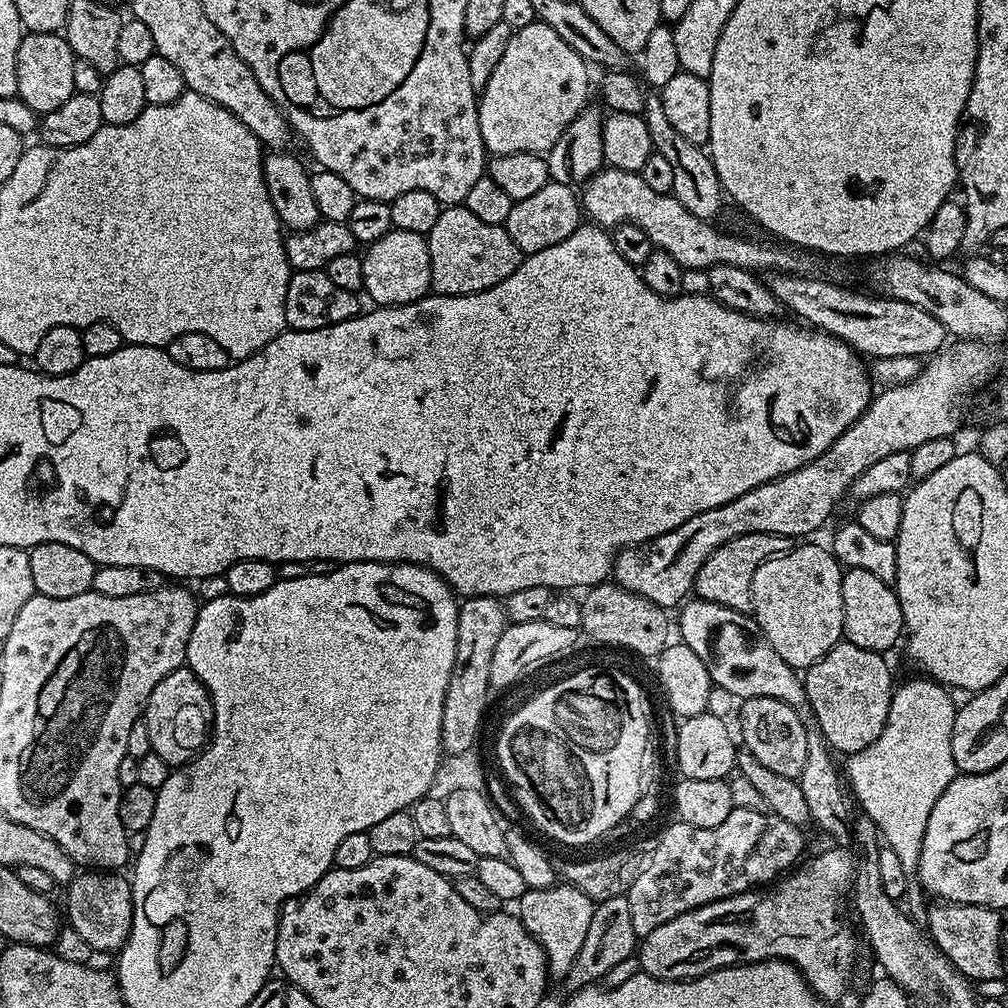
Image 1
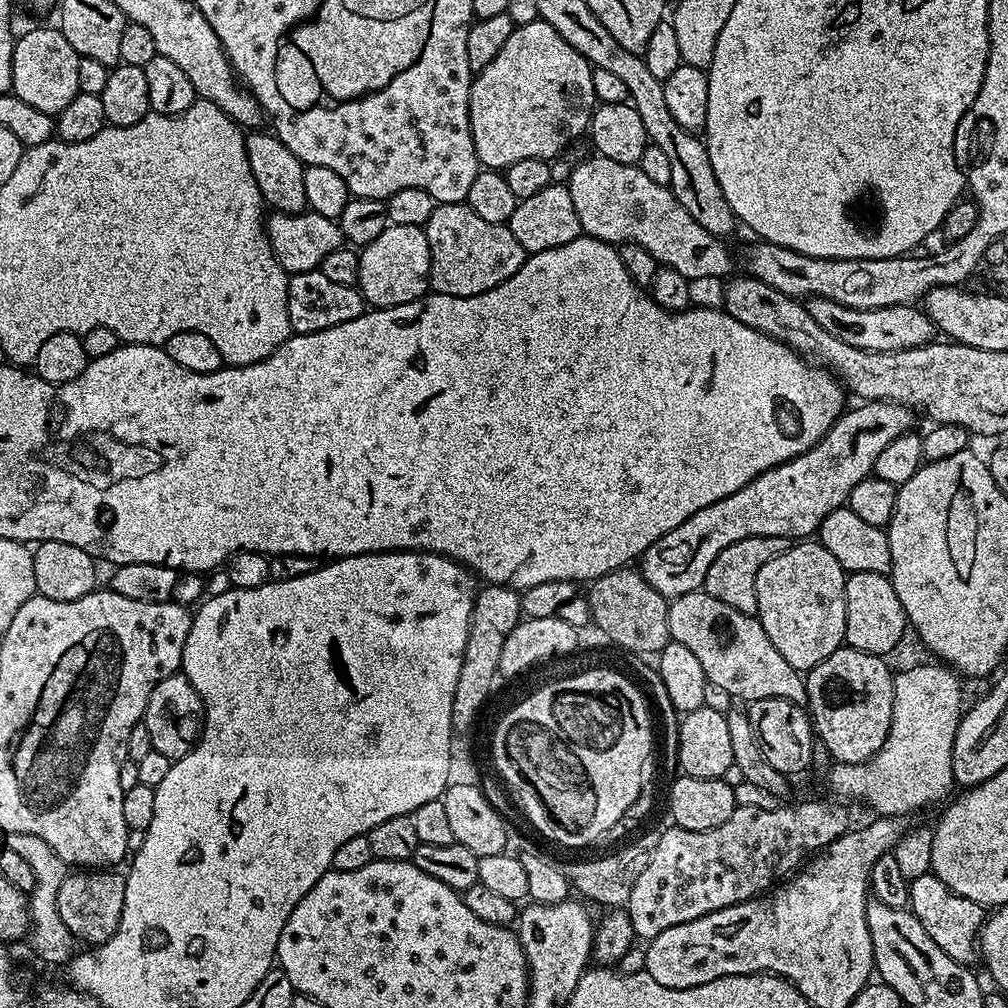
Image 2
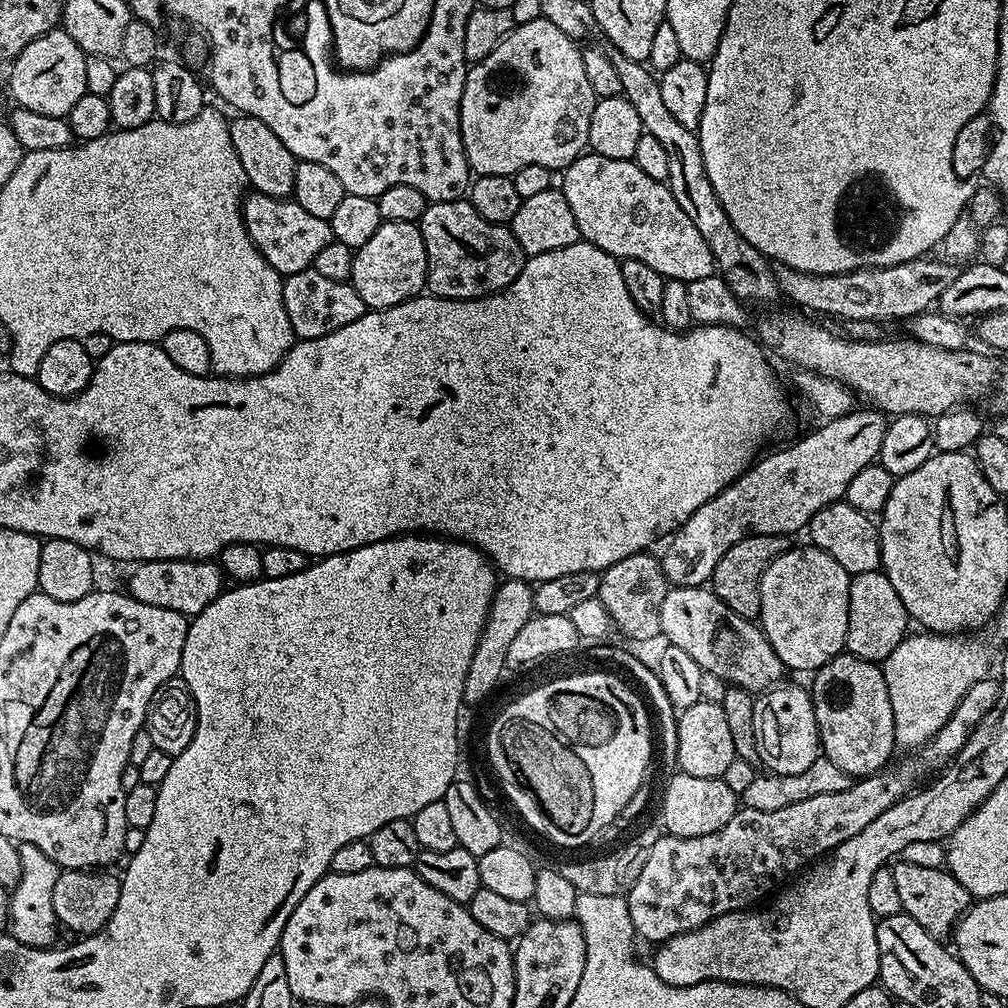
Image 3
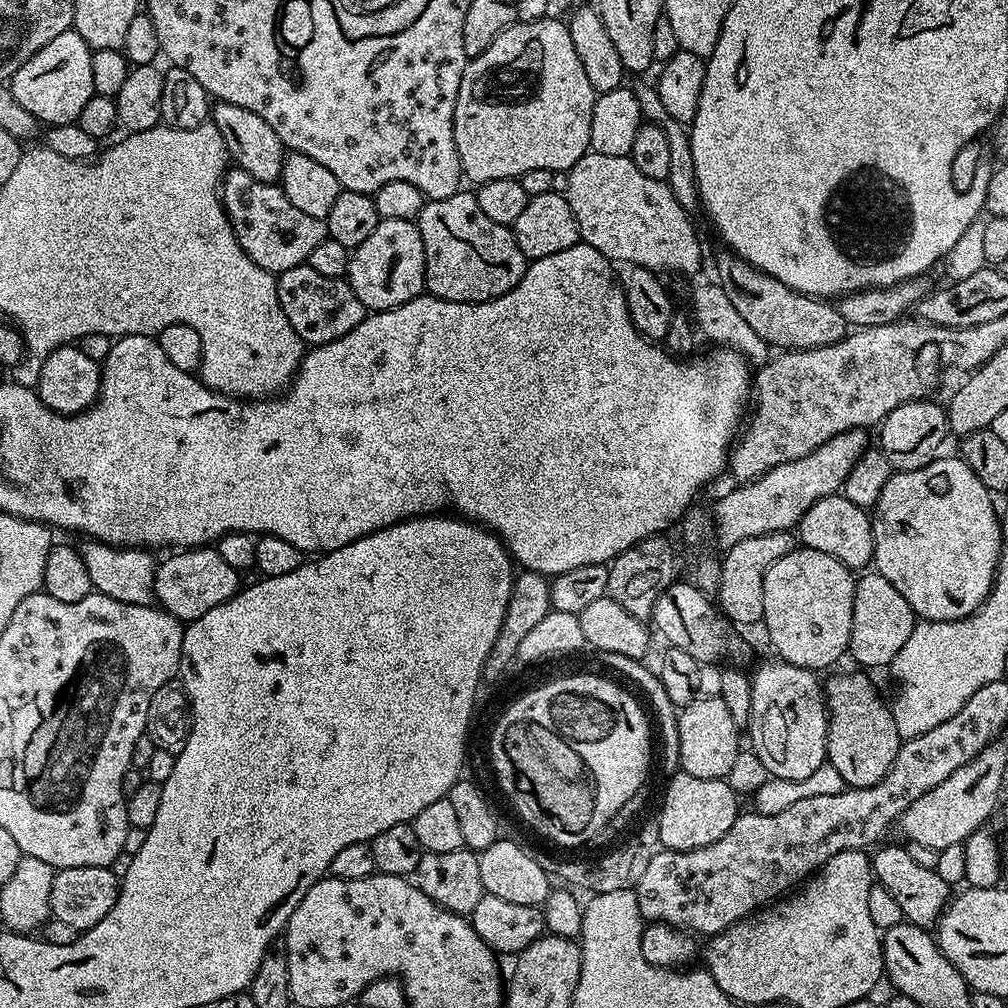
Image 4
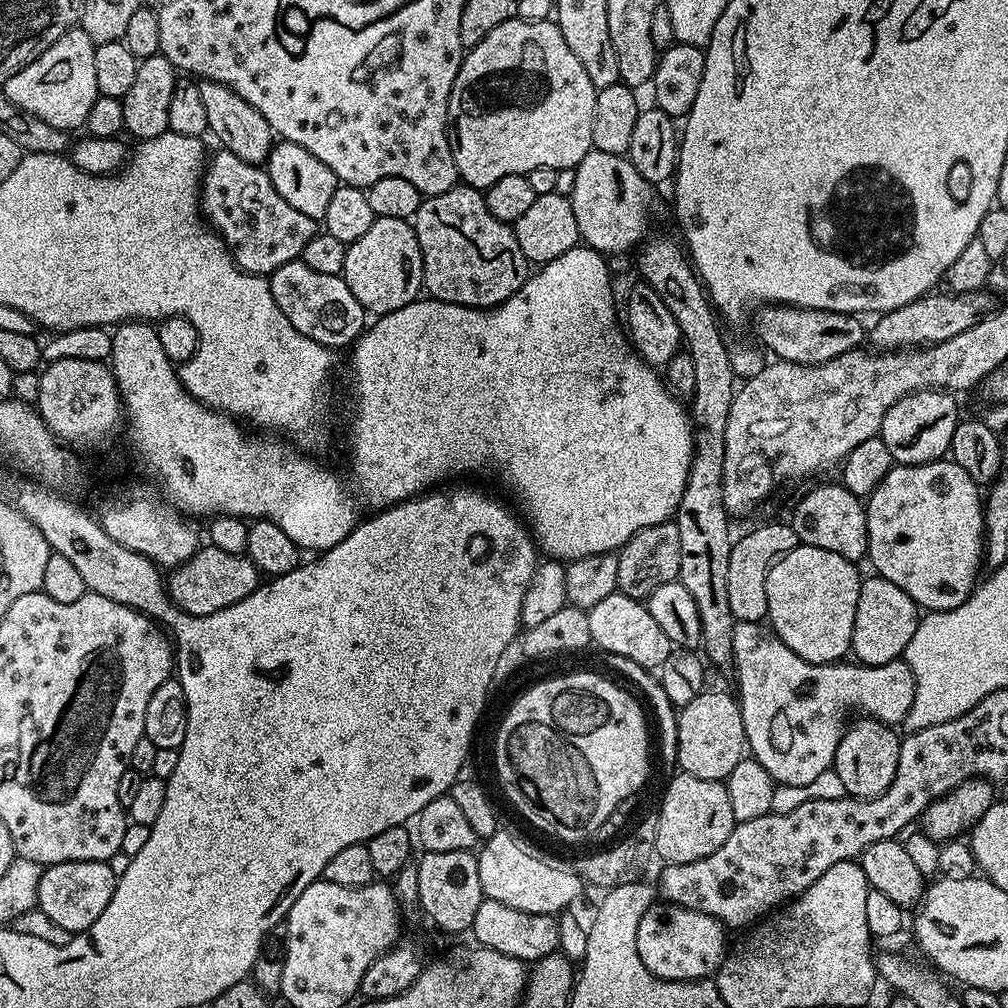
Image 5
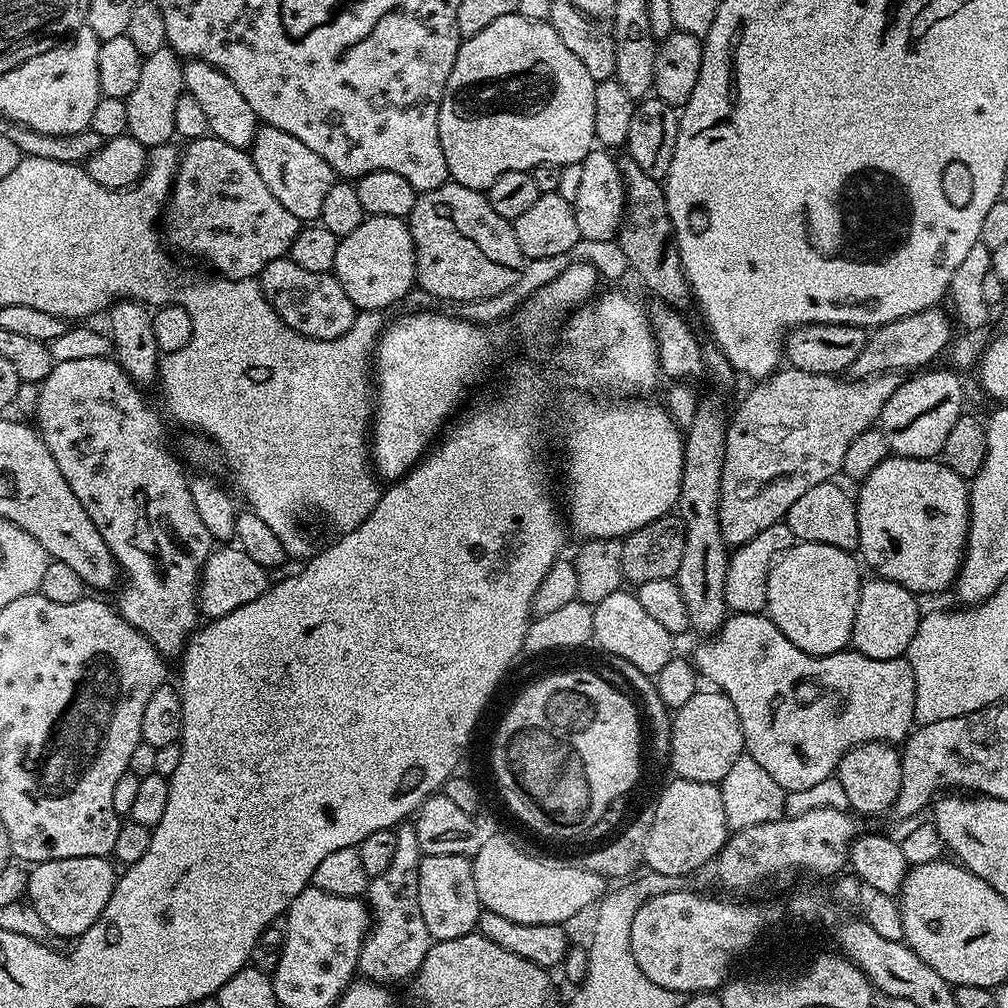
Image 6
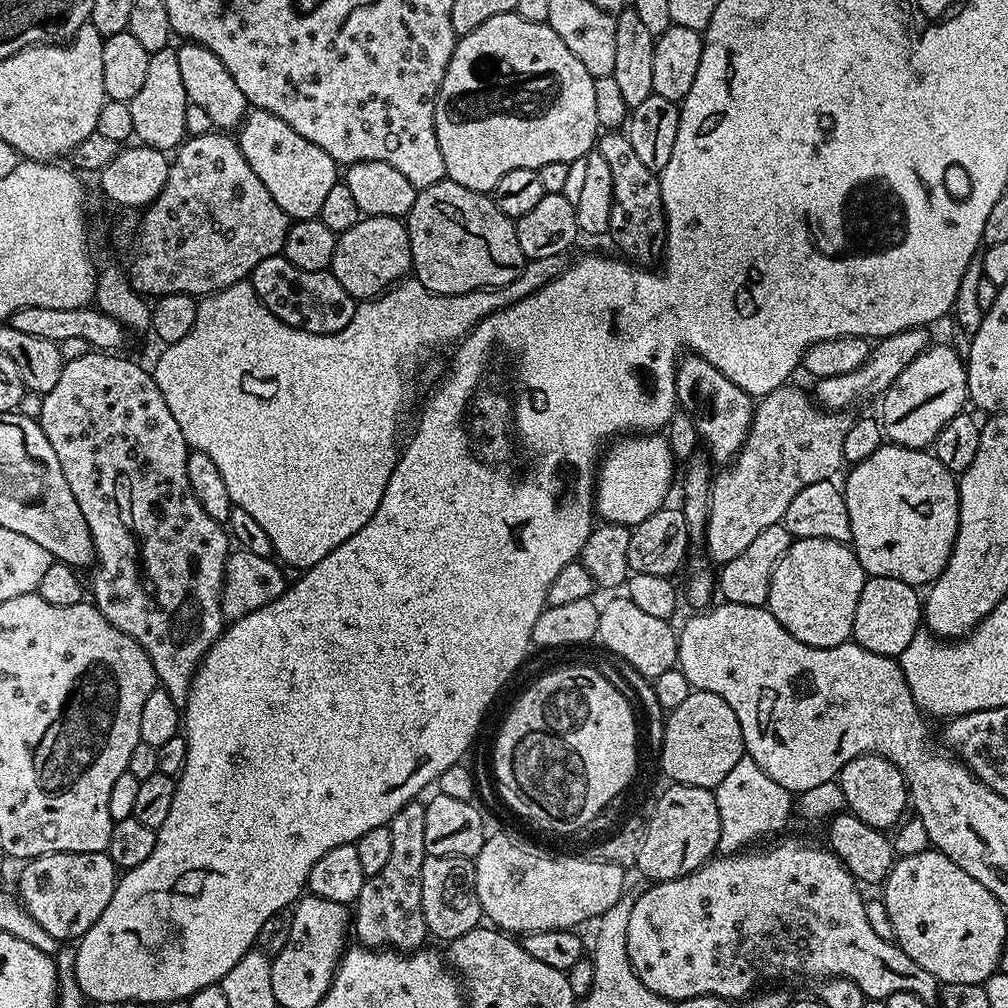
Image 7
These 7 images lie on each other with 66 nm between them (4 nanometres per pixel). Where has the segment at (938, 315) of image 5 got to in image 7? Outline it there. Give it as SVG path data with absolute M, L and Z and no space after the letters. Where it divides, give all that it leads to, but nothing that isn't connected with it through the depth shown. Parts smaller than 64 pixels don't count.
M927 327L911 328L898 334L879 337L872 344L872 353L866 358L866 362L862 362L862 366L858 366L858 370L817 379L815 399L828 410L852 410L855 404L860 404L863 400L883 397L894 378L898 378L898 374L902 374L902 370L906 370L906 366L910 366L910 362L914 362L914 358L918 358L918 354L929 347L928 332Z

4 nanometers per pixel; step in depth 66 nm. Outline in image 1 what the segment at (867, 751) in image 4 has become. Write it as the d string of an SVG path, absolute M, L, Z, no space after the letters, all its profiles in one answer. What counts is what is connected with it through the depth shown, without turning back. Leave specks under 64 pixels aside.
M841 642L803 673L806 696L833 753L866 750L882 734L894 691L892 672L884 659L881 653Z

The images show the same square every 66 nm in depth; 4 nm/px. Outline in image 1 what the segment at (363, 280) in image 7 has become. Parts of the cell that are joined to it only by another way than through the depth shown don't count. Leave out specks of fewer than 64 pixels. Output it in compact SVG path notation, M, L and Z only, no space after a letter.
M393 230L387 232L378 242L367 245L363 253L364 287L363 291L376 306L395 306L412 304L423 296L429 295L432 287L430 274L430 250L428 241L422 234L410 230Z

